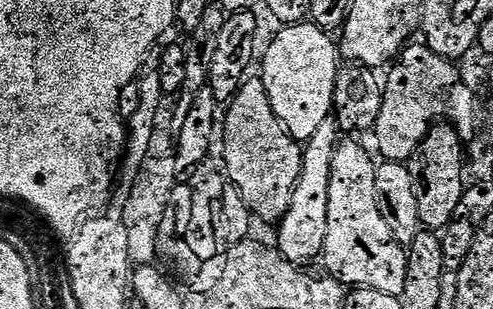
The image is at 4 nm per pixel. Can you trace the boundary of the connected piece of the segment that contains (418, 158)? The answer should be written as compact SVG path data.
M435 124L407 163L415 184L415 200L419 200L421 225L430 231L444 231L455 216L455 208L459 208L459 200L465 195L465 150L461 141L462 135L452 125Z

